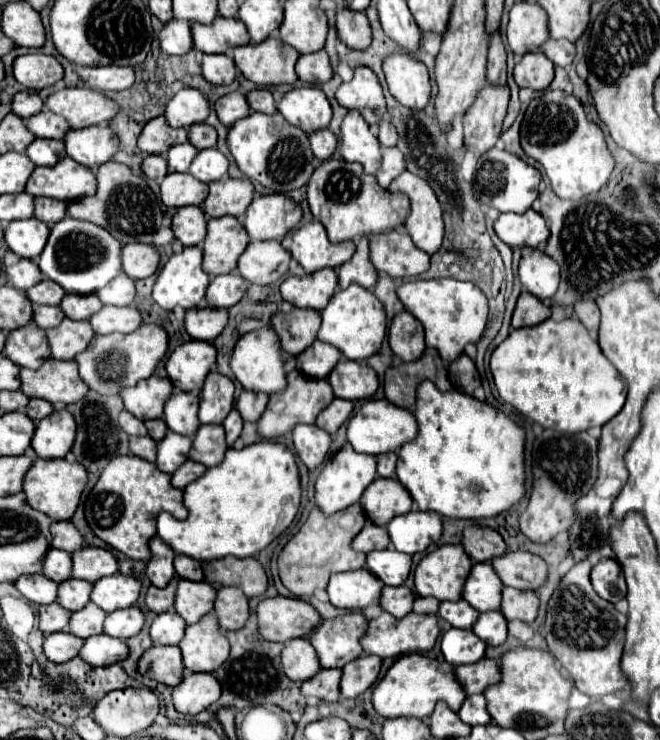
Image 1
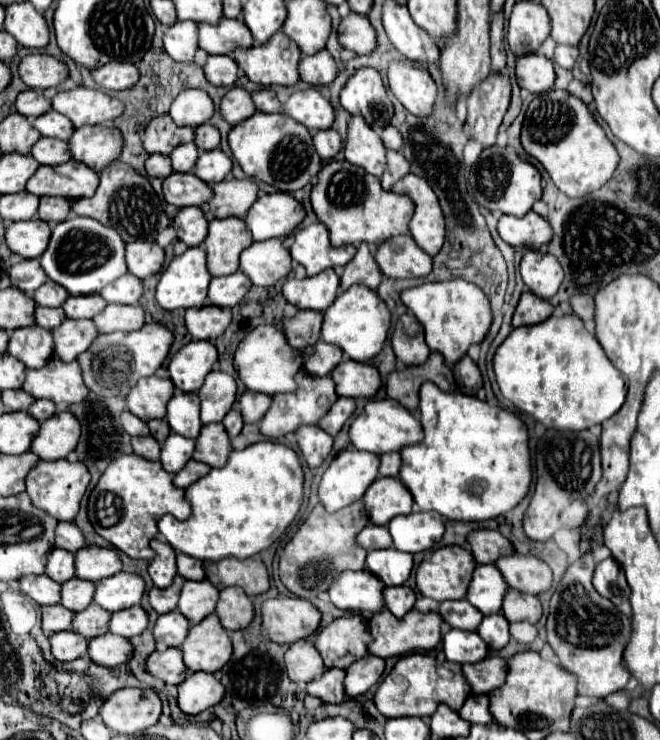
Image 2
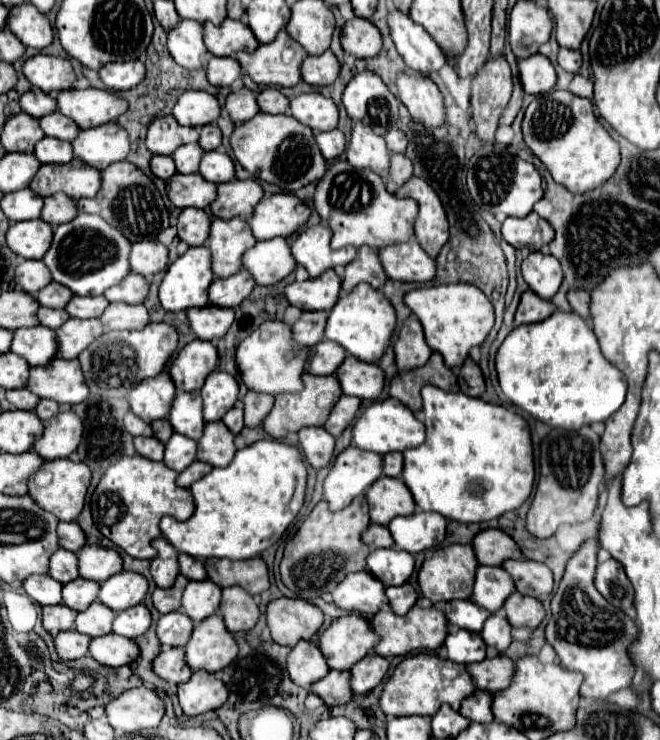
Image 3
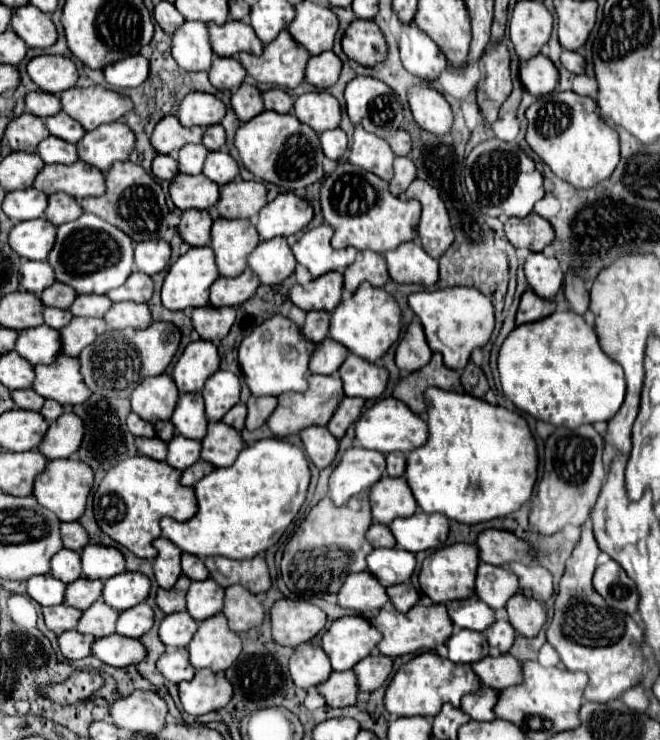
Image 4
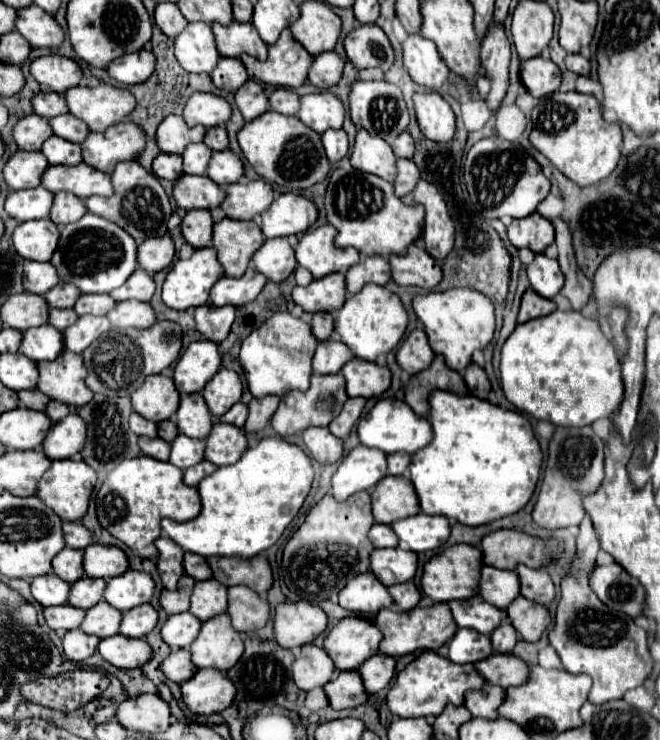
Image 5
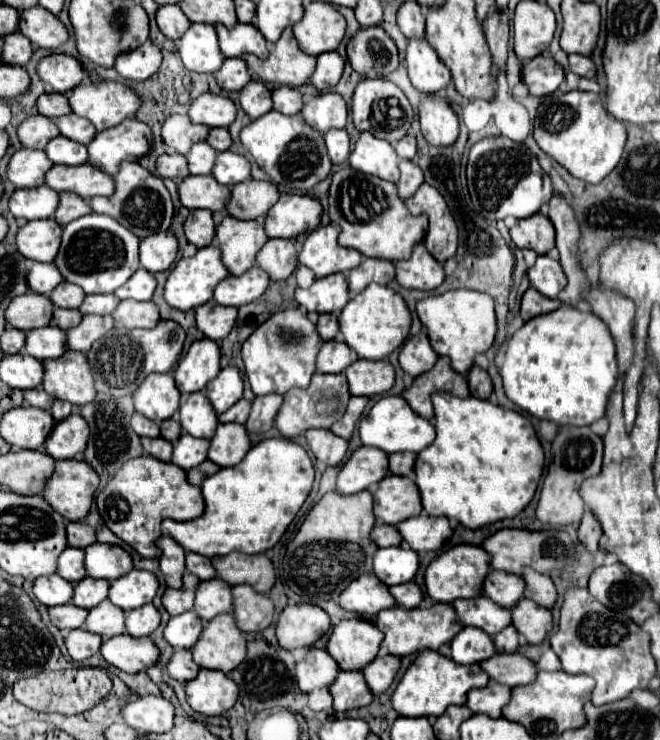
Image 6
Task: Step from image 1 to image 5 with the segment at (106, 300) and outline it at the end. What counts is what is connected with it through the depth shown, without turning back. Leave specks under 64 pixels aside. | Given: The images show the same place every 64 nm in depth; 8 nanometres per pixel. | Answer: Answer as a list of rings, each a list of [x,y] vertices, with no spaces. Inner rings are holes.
[[[138,268],[126,282],[124,286],[116,288],[110,292],[110,296],[118,302],[118,300],[128,300],[128,298],[134,298],[134,300],[140,300],[140,302],[150,302],[154,294],[154,280],[150,274],[146,274],[142,268]]]

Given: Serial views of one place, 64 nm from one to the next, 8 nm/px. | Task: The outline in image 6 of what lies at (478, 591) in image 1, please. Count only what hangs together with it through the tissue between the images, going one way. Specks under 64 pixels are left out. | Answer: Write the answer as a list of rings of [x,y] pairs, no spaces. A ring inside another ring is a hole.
[[[490,570],[484,580],[484,596],[492,598],[498,606],[514,608],[516,602],[522,598],[524,592],[524,580],[516,574],[502,572],[502,570]]]

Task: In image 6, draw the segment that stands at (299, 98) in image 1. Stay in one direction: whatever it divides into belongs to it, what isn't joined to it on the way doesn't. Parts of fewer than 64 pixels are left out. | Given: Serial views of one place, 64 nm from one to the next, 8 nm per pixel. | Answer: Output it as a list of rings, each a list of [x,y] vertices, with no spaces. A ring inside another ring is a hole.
[[[322,92],[322,94],[306,100],[300,114],[308,126],[326,134],[330,128],[344,128],[348,110],[346,110],[346,102],[340,94]]]

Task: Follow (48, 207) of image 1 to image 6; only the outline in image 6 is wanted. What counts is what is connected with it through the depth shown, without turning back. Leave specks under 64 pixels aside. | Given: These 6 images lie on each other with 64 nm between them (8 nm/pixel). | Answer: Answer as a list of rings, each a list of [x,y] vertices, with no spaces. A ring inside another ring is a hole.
[[[58,194],[60,196],[60,202],[58,202],[58,208],[56,208],[56,214],[54,214],[54,220],[60,224],[60,226],[66,226],[68,222],[92,212],[90,206],[86,206],[86,200],[82,200],[78,194]]]

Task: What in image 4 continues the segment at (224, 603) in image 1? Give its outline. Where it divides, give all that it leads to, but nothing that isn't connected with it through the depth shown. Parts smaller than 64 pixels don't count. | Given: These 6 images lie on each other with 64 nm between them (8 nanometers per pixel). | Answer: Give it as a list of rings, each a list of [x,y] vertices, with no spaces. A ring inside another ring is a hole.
[[[228,586],[226,588],[222,612],[228,618],[230,630],[234,630],[234,632],[246,632],[250,628],[260,626],[264,620],[262,604],[244,586]]]

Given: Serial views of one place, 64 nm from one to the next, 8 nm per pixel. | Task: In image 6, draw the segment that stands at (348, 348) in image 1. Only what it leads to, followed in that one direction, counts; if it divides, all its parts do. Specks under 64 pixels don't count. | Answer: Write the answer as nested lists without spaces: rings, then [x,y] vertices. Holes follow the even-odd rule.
[[[372,284],[366,290],[362,290],[360,294],[356,294],[346,304],[338,322],[340,322],[340,332],[344,336],[344,342],[358,354],[358,358],[384,360],[408,336],[412,316],[410,316],[408,306],[406,306],[406,302],[402,300],[400,294],[396,294],[388,286]]]

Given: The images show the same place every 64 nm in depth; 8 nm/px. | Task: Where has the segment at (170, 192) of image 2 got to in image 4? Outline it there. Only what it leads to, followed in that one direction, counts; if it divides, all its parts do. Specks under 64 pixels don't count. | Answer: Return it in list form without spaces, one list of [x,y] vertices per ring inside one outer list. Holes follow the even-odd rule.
[[[178,174],[170,182],[170,198],[180,210],[188,208],[208,208],[214,206],[218,200],[218,184],[210,182],[204,174],[186,176]]]

